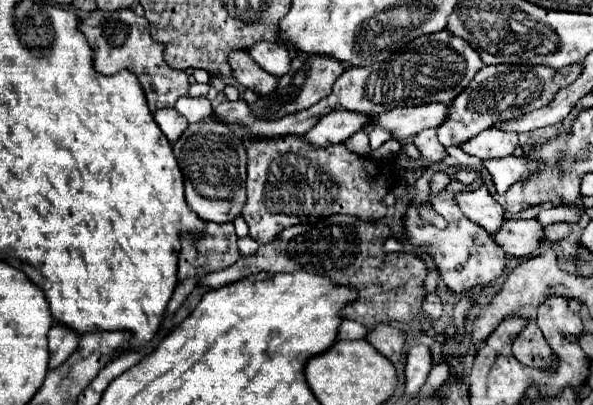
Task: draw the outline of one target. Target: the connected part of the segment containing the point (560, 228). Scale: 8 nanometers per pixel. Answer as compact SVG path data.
M555 223L555 225L545 227L545 239L553 241L553 243L569 237L569 233L571 233L571 227L567 223Z

